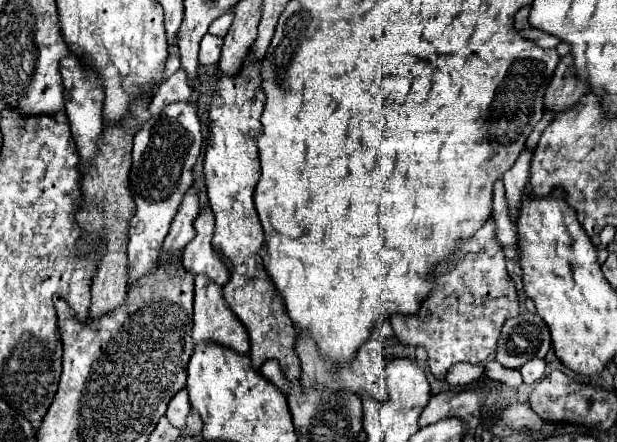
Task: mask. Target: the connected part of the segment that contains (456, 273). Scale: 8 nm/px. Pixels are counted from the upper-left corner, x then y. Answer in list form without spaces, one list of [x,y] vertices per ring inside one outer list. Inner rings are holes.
[[[494,219],[486,221],[470,239],[462,241],[460,249],[446,263],[438,265],[432,277],[438,287],[422,303],[418,315],[396,315],[390,319],[394,335],[402,345],[426,347],[430,371],[438,381],[444,381],[448,369],[458,361],[486,363],[494,355],[504,321],[520,313],[518,293],[508,279],[506,257],[496,243],[494,229]]]

